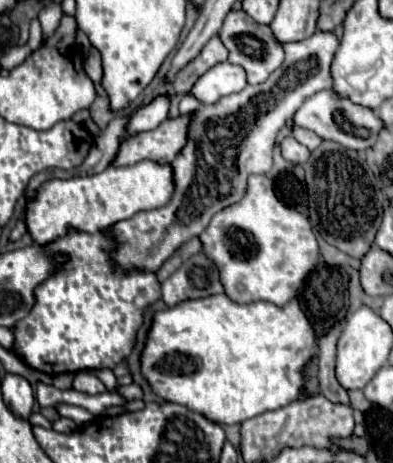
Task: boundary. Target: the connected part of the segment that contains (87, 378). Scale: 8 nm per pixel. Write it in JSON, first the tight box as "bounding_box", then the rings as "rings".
{"bounding_box":[73,371,105,395],"rings":[[[79,371],[73,377],[73,389],[81,391],[81,393],[87,393],[87,395],[105,393],[105,385],[99,381],[99,377],[93,375],[93,373],[85,373],[85,371]]]}

